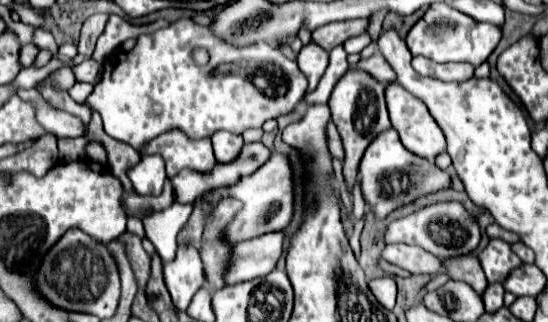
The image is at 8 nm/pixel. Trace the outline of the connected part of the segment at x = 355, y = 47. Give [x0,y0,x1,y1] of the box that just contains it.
[345,32,371,54]

